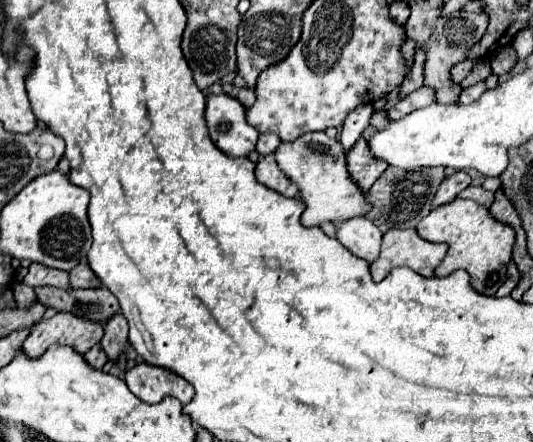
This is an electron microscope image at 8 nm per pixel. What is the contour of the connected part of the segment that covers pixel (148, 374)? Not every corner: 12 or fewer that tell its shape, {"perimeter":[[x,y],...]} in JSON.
{"perimeter":[[152,364],[126,372],[126,384],[148,404],[174,396],[190,402],[194,388],[176,372]]}

